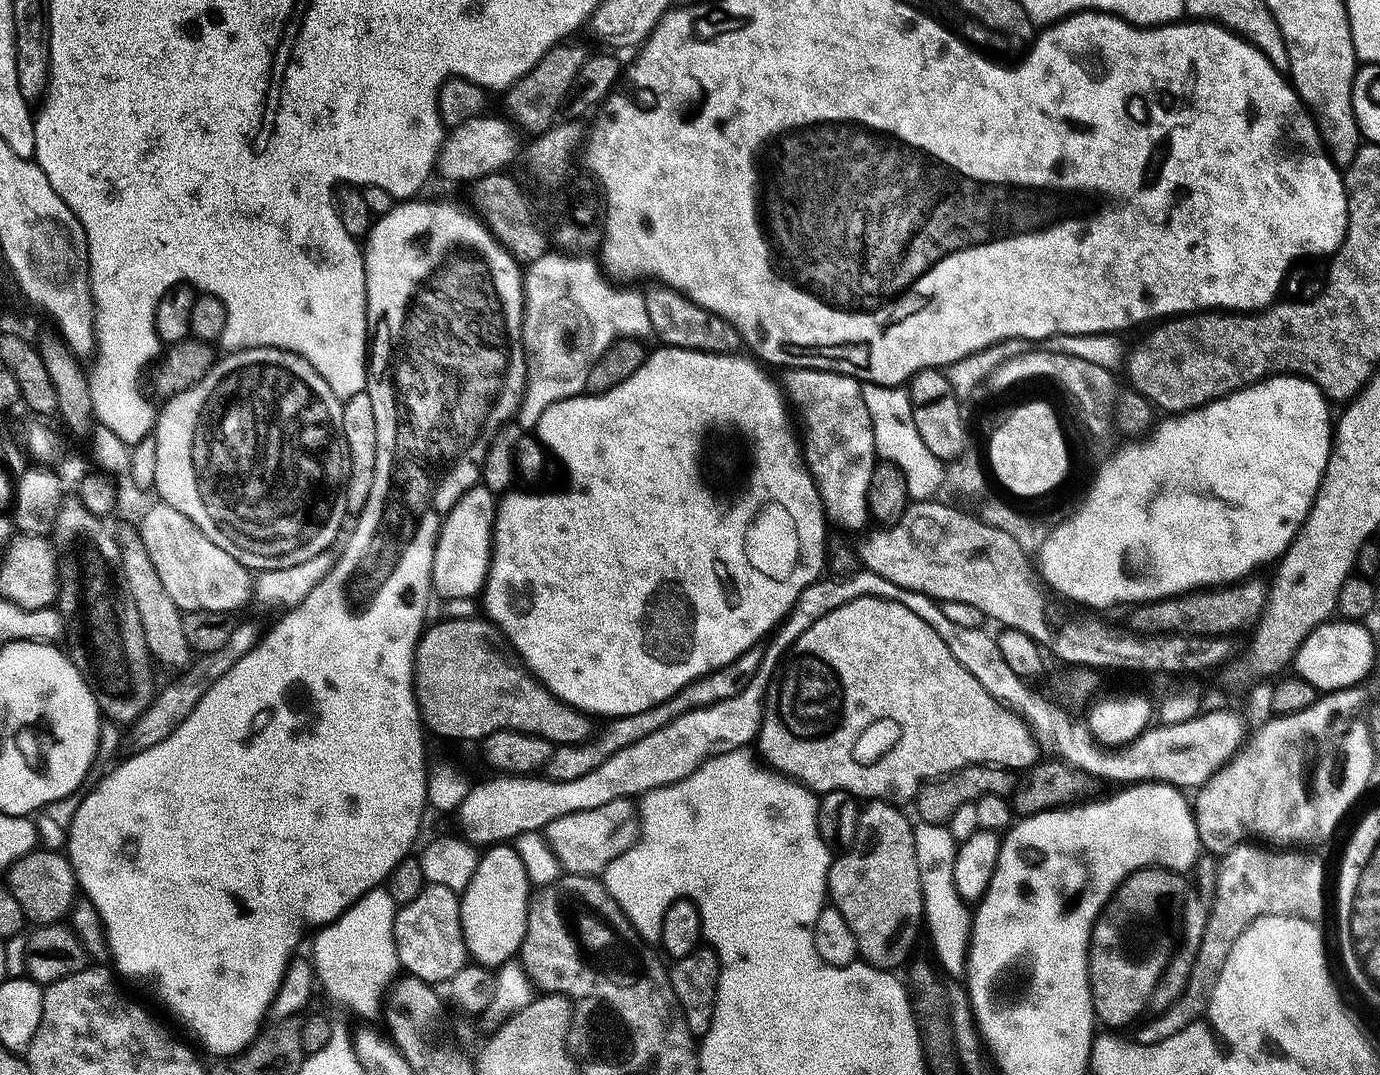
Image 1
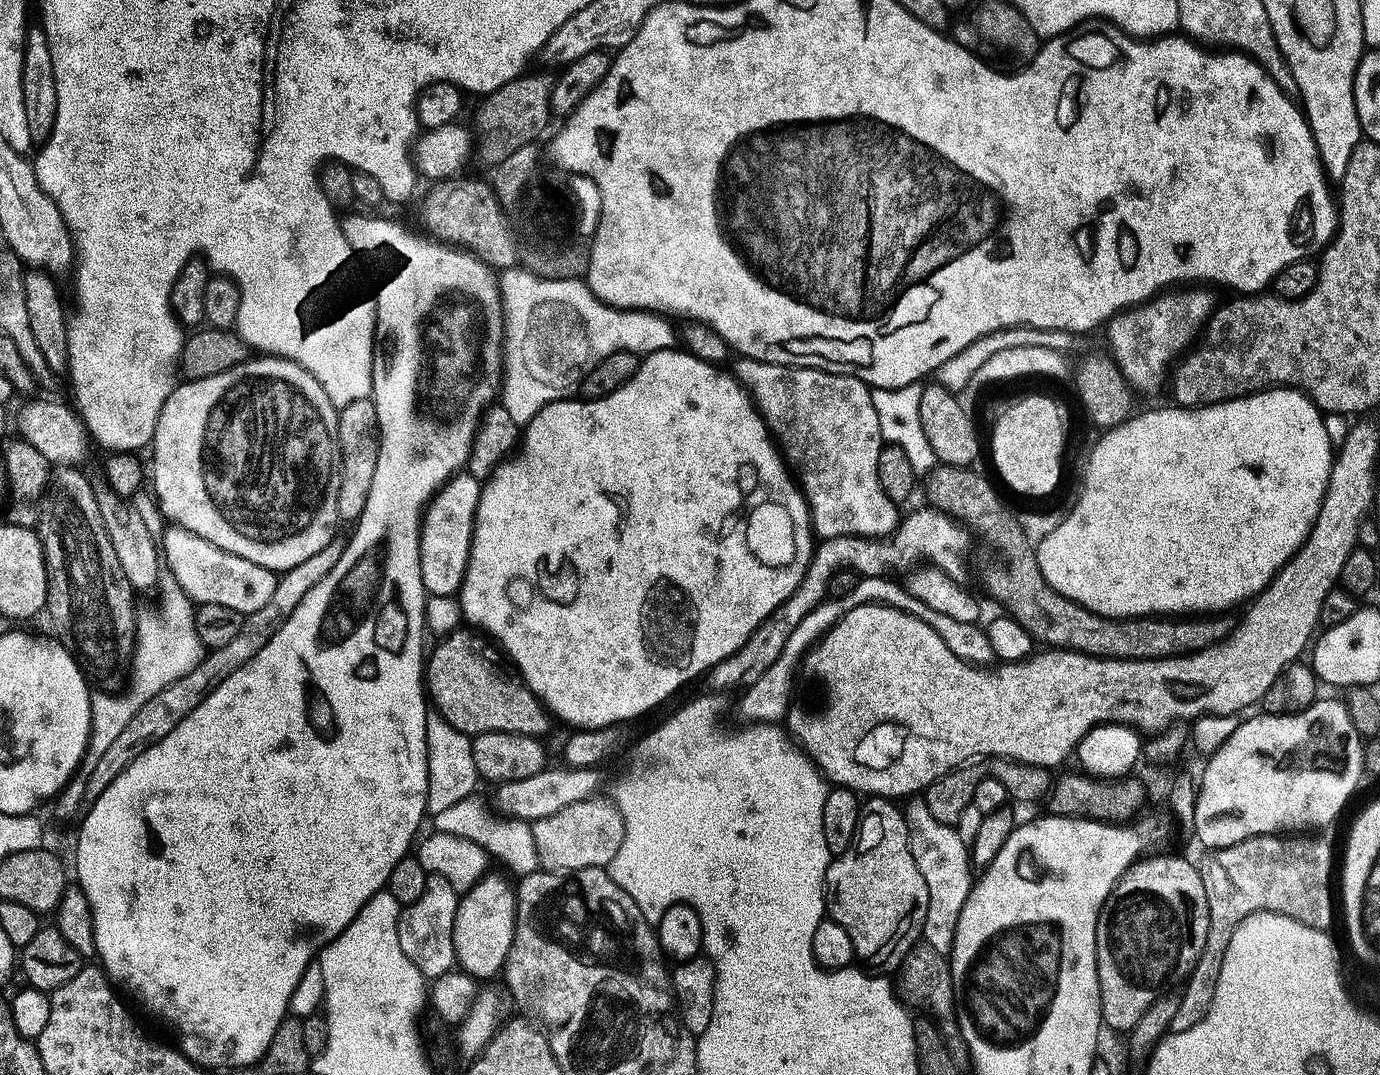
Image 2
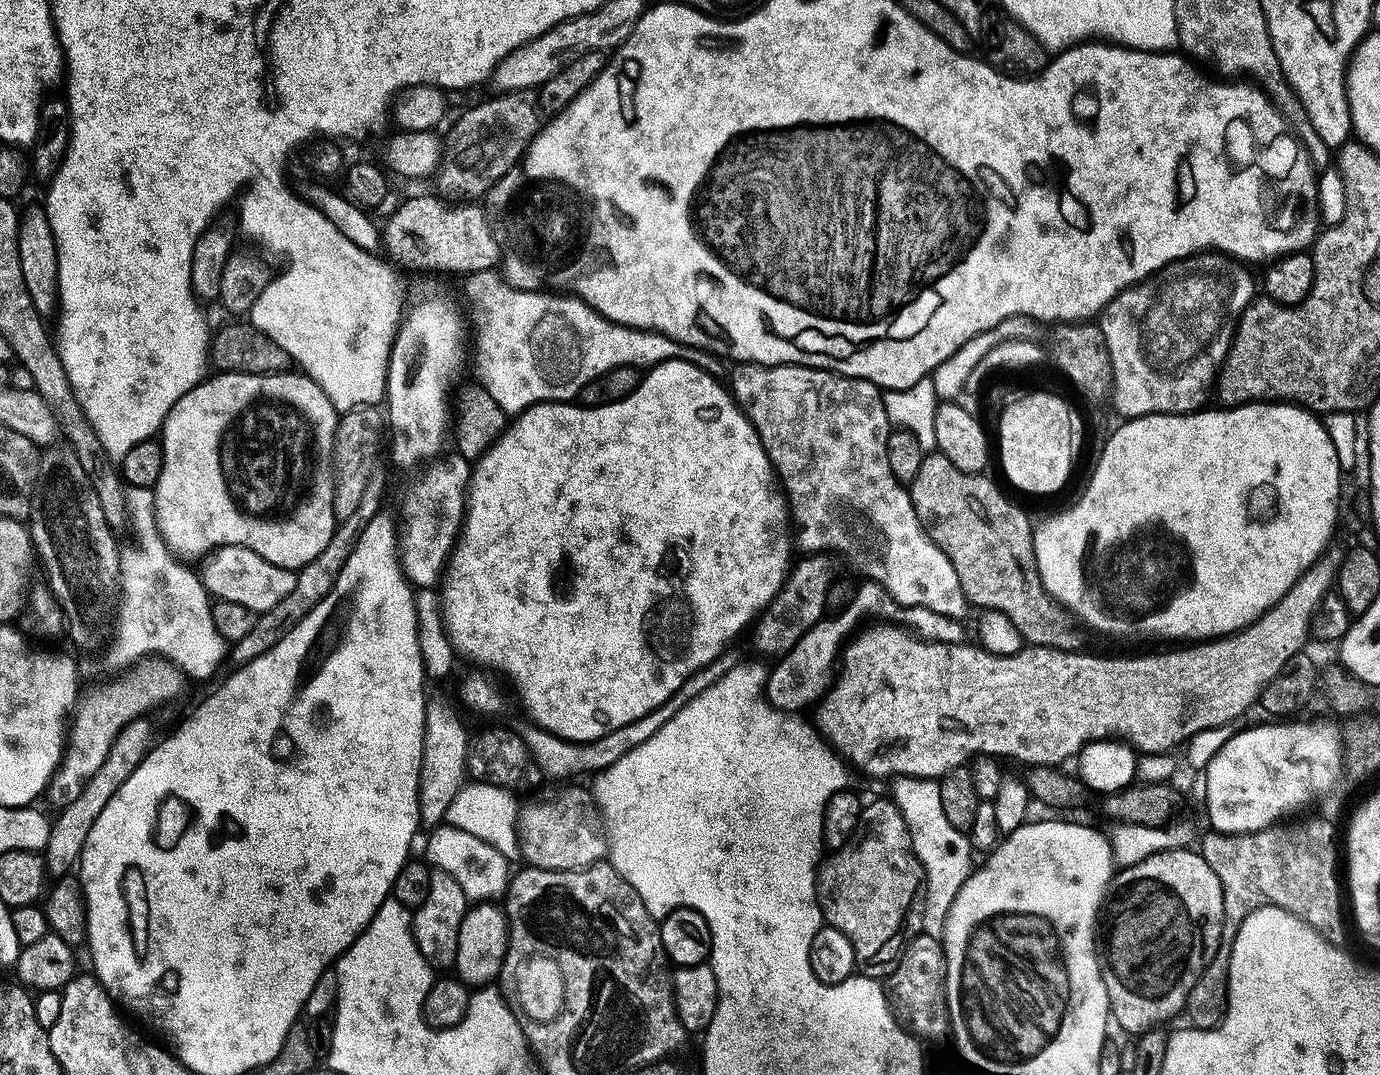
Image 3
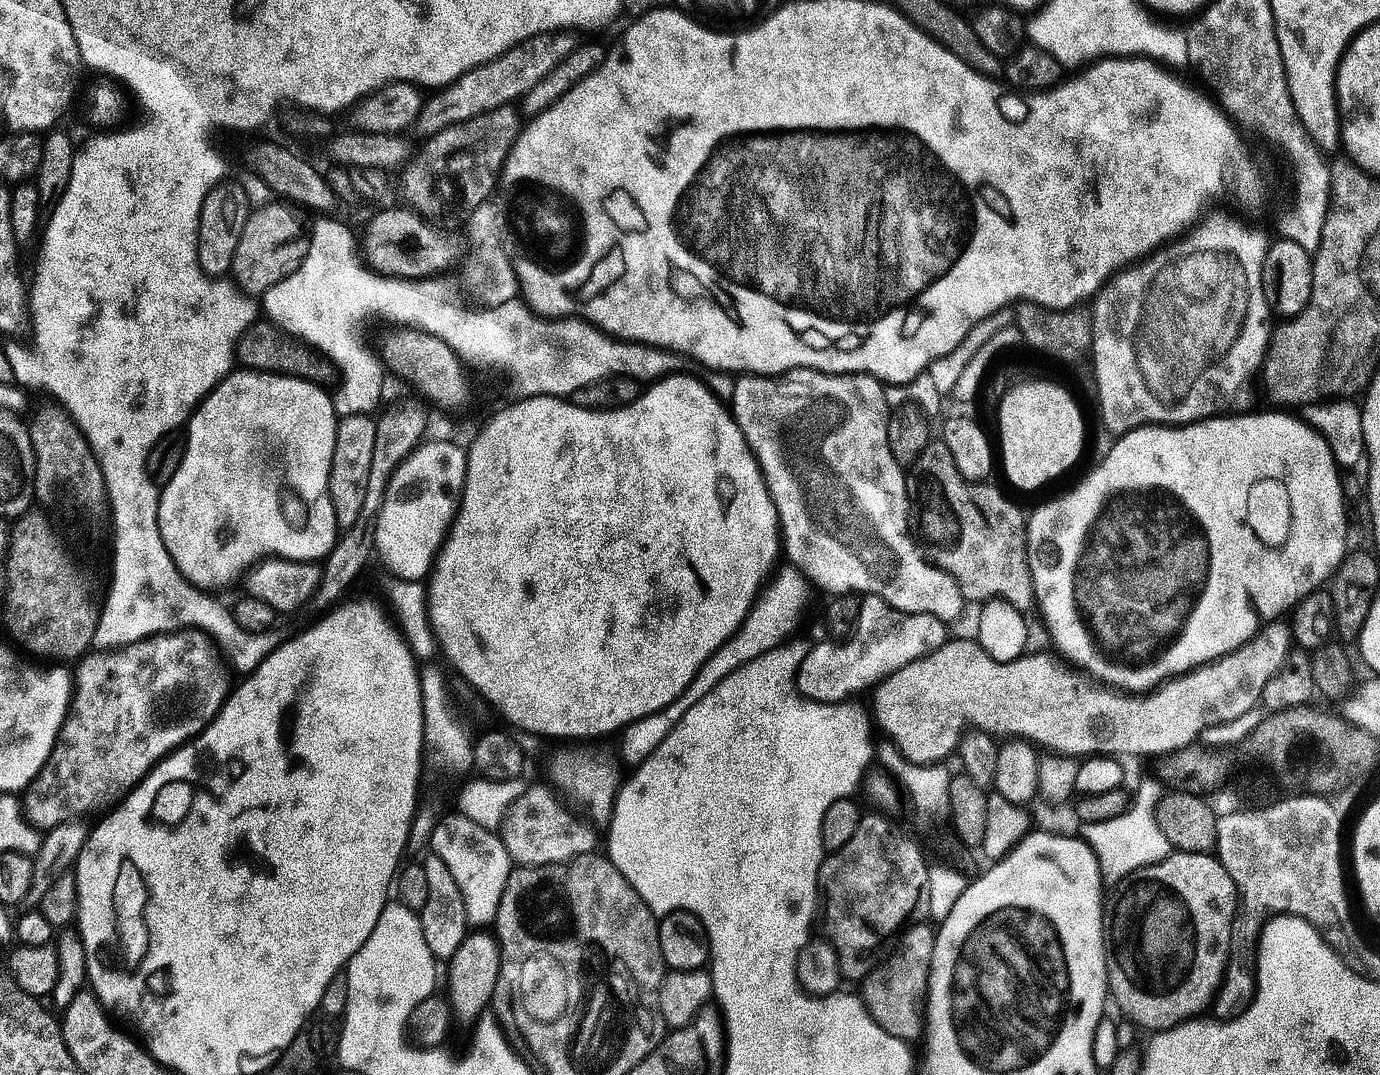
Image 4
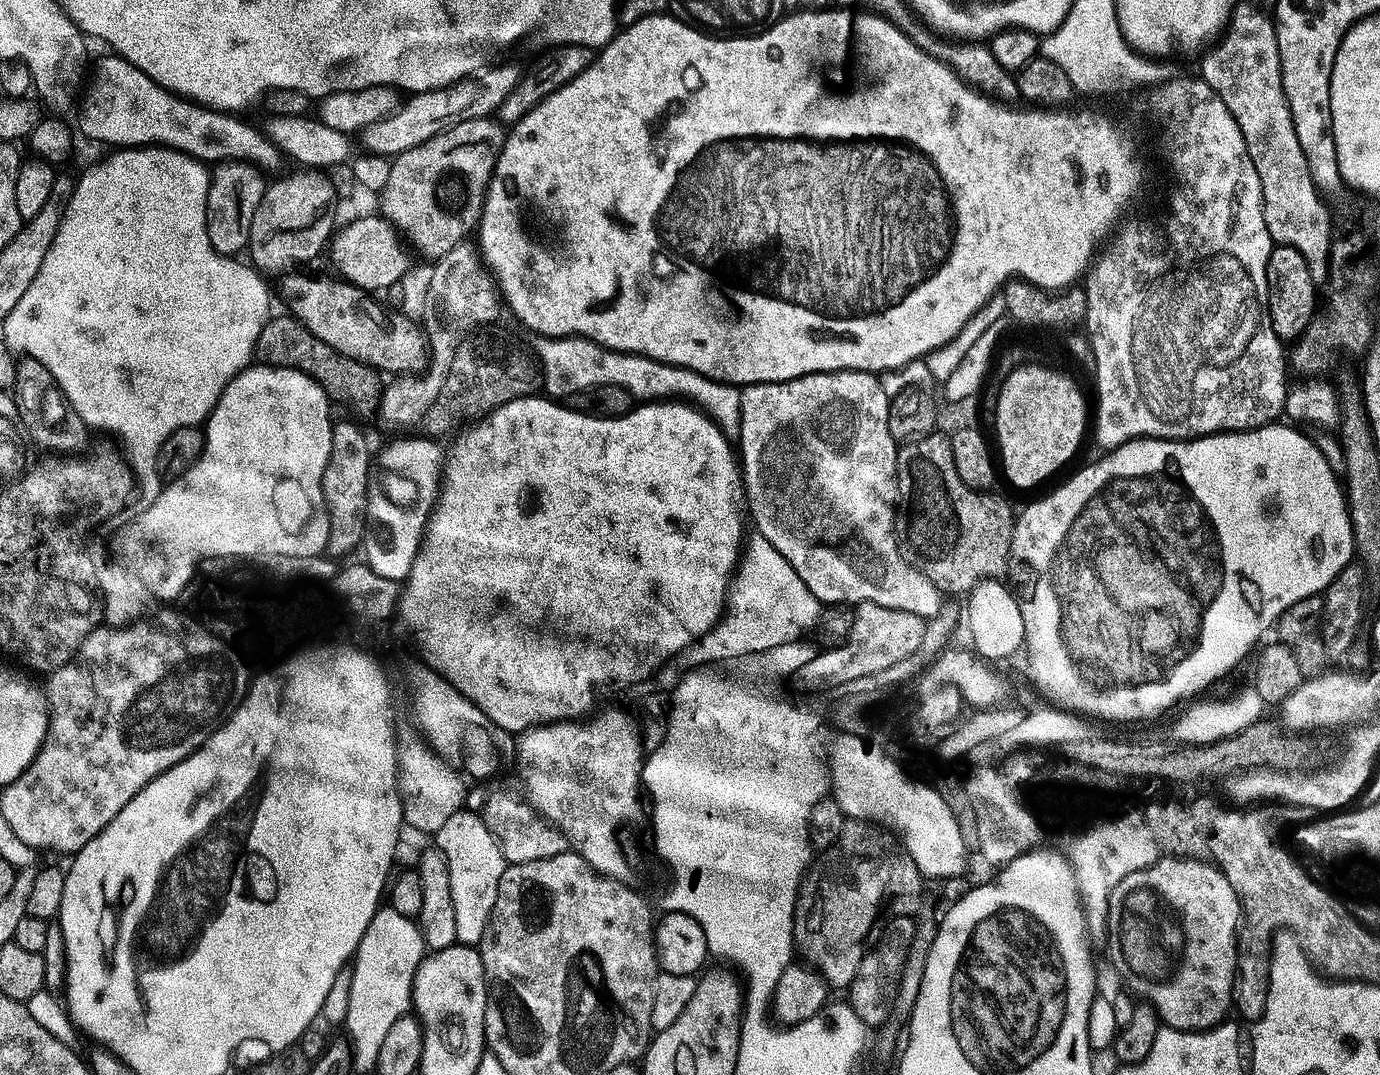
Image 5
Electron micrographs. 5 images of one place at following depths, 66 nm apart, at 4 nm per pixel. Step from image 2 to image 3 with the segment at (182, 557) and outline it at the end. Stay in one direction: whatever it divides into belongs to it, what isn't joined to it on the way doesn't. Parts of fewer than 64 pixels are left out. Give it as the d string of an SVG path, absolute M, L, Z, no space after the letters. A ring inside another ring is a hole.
M226 547L213 553L200 572L205 589L213 599L240 604L261 616L282 606L296 590L298 574L293 569L274 566L254 551L242 547Z

